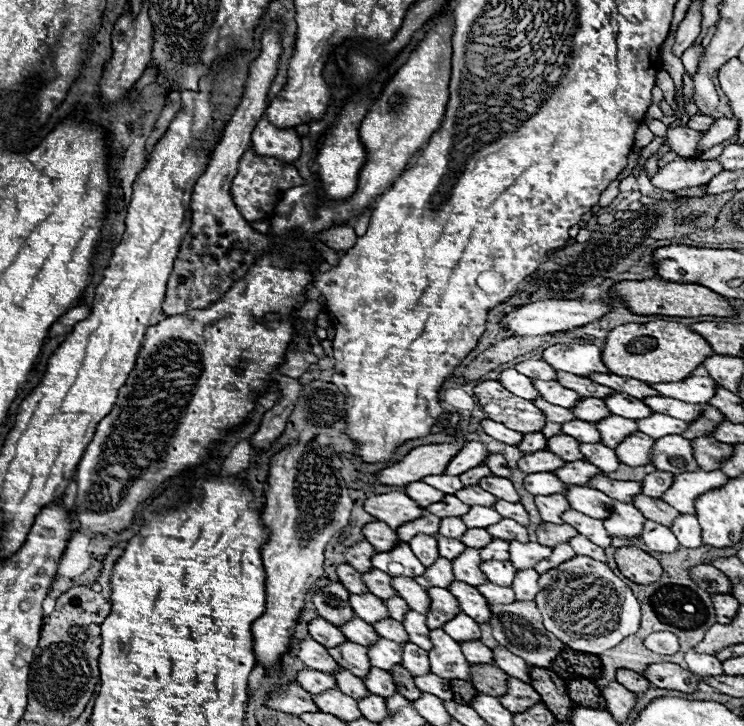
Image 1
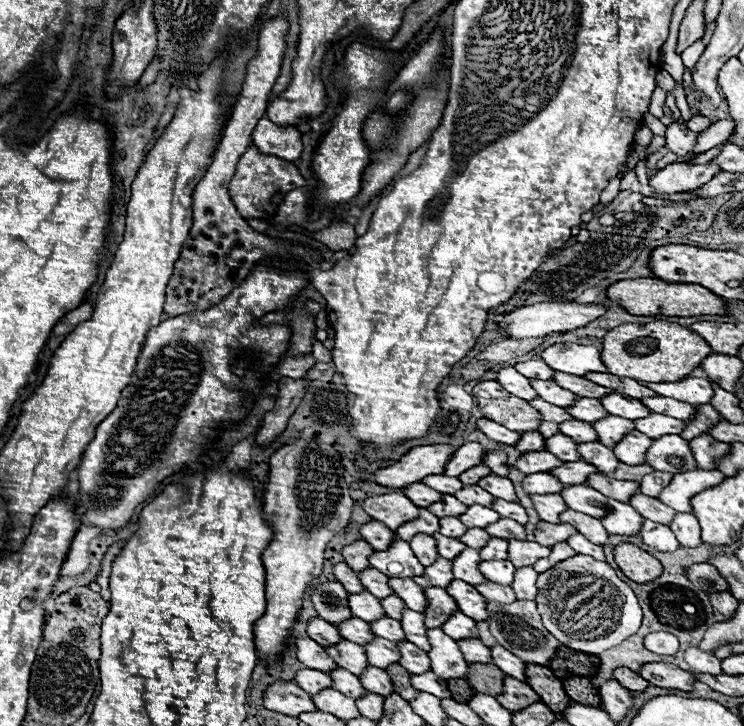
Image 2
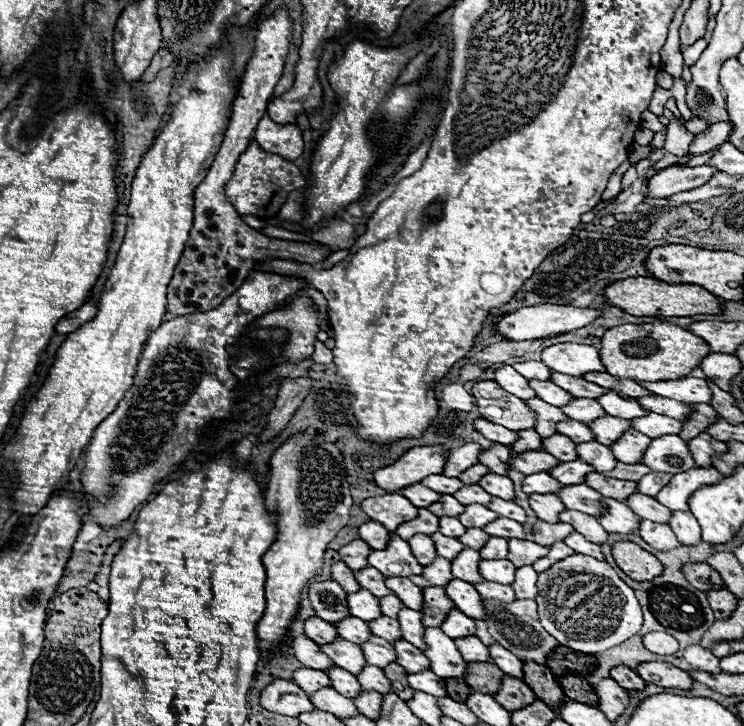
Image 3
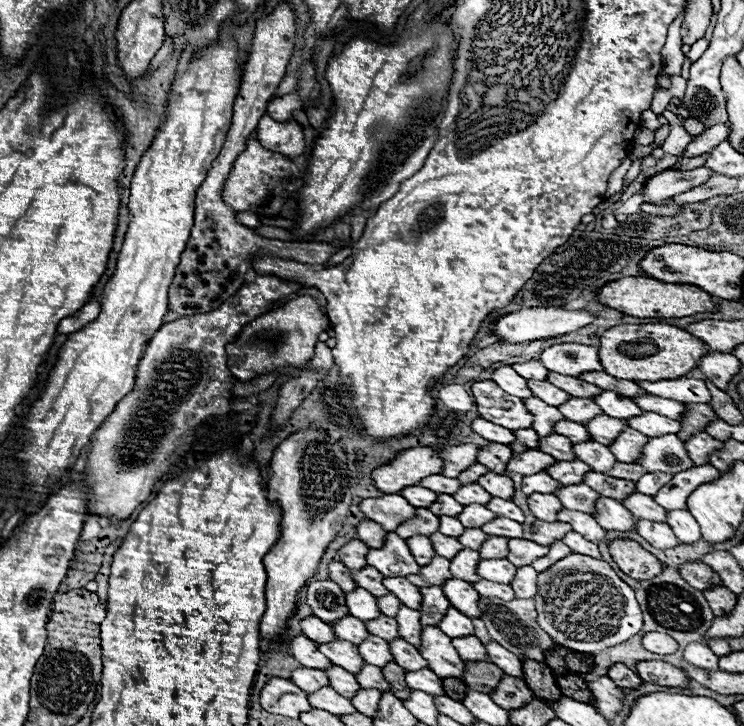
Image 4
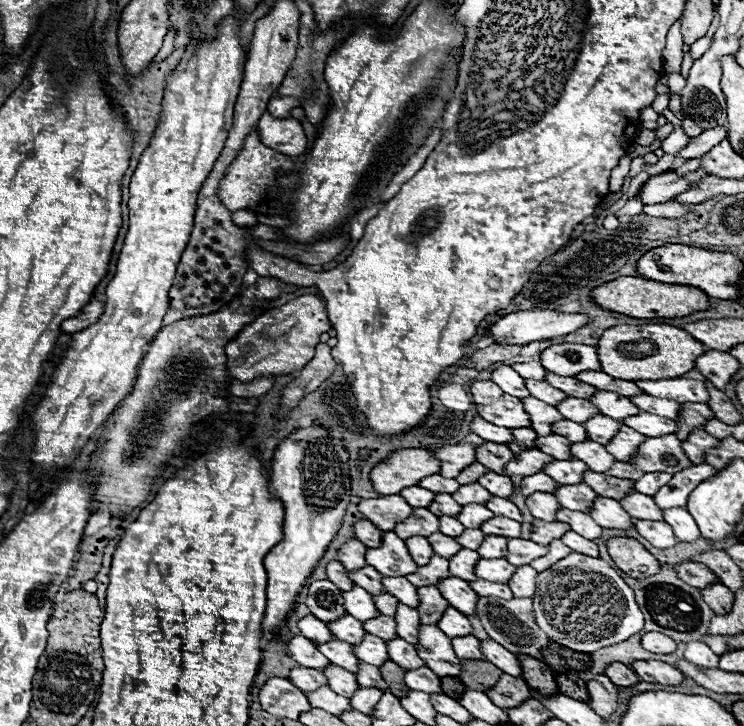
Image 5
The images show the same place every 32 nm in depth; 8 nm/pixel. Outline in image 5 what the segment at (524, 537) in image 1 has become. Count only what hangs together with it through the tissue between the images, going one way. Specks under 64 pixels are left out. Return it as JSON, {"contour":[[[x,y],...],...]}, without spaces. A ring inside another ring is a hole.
{"contour":[[[494,516],[488,522],[484,522],[480,526],[480,530],[488,536],[488,534],[502,534],[506,538],[518,538],[520,536],[520,522],[510,520],[506,516]]]}

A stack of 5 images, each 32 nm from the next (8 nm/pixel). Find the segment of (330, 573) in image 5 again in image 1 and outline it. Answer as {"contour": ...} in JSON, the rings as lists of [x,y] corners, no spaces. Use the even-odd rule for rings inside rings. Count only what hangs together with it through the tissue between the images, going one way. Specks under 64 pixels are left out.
{"contour":[[[340,564],[340,566],[336,568],[336,574],[338,574],[338,580],[346,586],[346,590],[348,590],[350,594],[364,594],[364,592],[368,592],[368,588],[364,588],[362,574],[356,572],[352,566]]]}

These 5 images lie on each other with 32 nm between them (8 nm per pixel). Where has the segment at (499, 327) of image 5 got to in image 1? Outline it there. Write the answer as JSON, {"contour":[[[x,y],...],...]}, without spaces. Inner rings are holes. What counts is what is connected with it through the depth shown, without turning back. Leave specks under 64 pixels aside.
{"contour":[[[542,300],[532,302],[526,306],[516,308],[514,312],[506,314],[502,318],[502,326],[510,330],[514,336],[542,336],[542,334],[554,334],[554,332],[568,332],[580,326],[586,326],[598,318],[602,318],[606,312],[610,312],[610,306],[594,300],[594,302],[582,302],[582,300]]]}

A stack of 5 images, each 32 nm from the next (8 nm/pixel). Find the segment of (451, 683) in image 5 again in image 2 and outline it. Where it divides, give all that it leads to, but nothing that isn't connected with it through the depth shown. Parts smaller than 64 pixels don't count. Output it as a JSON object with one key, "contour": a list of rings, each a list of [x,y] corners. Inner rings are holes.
{"contour":[[[464,678],[448,680],[448,690],[452,694],[452,700],[456,700],[460,704],[466,704],[472,698],[472,694],[474,694],[474,690],[470,688],[470,684]]]}

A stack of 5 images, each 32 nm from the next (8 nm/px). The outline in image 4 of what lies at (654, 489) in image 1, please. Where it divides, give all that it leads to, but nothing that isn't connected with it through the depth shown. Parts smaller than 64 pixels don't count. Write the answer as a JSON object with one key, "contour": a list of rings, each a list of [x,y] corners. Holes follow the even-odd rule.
{"contour":[[[648,472],[644,474],[638,482],[636,482],[636,490],[640,494],[656,494],[660,490],[660,486],[666,486],[668,480],[672,480],[672,474],[666,474],[666,472]]]}

